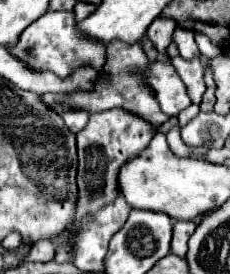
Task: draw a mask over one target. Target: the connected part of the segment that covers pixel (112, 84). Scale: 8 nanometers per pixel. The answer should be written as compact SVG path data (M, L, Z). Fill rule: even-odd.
M111 42L107 46L107 62L101 70L105 70L105 78L97 82L97 90L77 90L77 94L43 94L41 102L55 114L63 116L67 110L87 110L89 114L111 110L111 108L123 108L133 114L139 114L141 118L149 120L151 124L159 126L167 122L167 114L161 112L157 102L153 102L153 90L149 90L149 84L145 82L145 76L141 70L149 66L147 54L143 52L141 42L127 44L127 42Z

